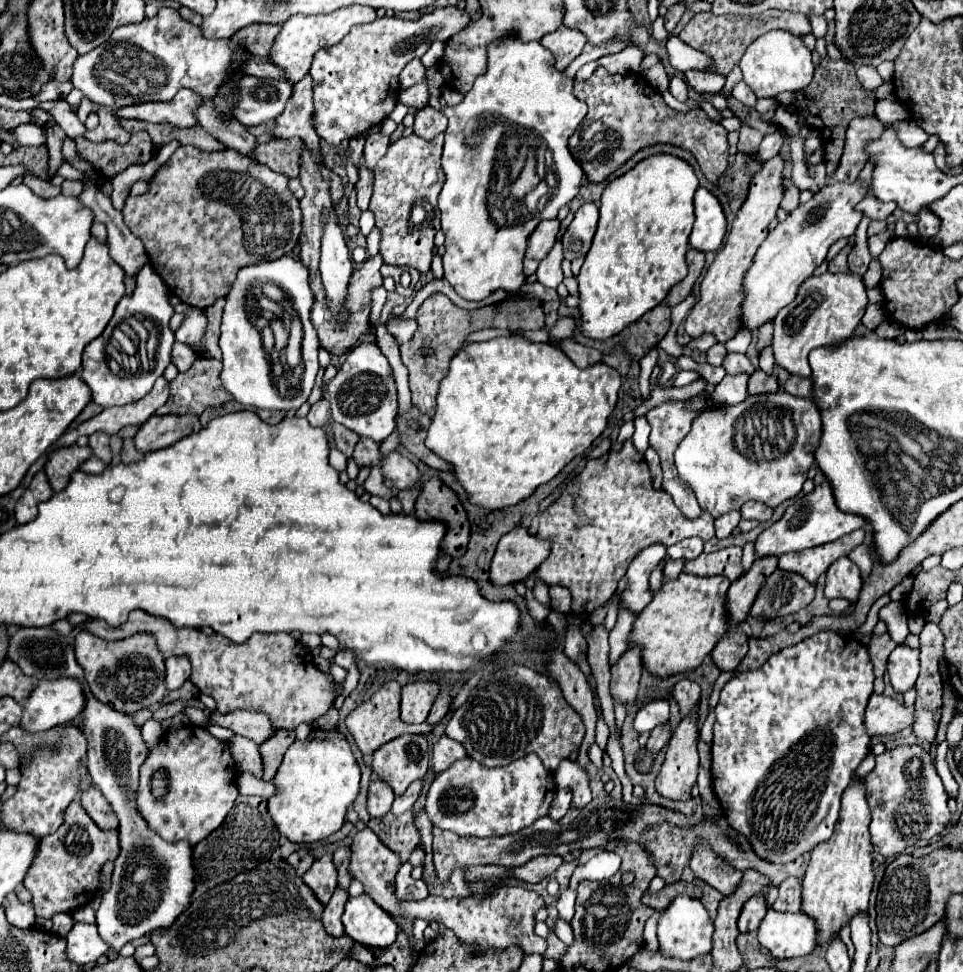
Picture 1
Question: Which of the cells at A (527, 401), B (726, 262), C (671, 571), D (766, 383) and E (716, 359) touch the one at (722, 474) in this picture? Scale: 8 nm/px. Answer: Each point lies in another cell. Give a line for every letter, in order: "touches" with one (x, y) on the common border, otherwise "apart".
A: apart
B: apart
C: apart
D: touches (763, 393)
E: apart

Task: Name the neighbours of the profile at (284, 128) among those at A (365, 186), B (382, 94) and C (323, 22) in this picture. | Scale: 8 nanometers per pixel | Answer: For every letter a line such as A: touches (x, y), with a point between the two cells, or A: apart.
A: apart
B: touches (312, 108)
C: touches (300, 79)

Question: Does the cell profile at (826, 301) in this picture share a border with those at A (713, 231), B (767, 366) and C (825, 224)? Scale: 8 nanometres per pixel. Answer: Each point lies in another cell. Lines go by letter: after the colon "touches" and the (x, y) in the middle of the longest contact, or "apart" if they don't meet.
A: apart
B: touches (773, 354)
C: touches (793, 300)

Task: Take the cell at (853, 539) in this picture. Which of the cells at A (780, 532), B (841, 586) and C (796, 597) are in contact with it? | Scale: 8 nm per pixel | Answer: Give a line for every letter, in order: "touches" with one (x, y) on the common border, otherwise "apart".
A: touches (823, 544)
B: touches (836, 560)
C: touches (798, 574)

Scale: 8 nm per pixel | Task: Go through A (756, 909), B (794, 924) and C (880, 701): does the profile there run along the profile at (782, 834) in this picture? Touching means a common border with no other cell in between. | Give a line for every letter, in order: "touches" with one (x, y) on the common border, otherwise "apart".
A: apart
B: apart
C: touches (864, 716)

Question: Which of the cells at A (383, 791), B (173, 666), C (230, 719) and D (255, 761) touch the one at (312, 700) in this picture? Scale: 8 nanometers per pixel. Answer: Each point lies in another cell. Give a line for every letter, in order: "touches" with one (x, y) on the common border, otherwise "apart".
A: apart
B: touches (187, 659)
C: touches (250, 709)
D: apart

